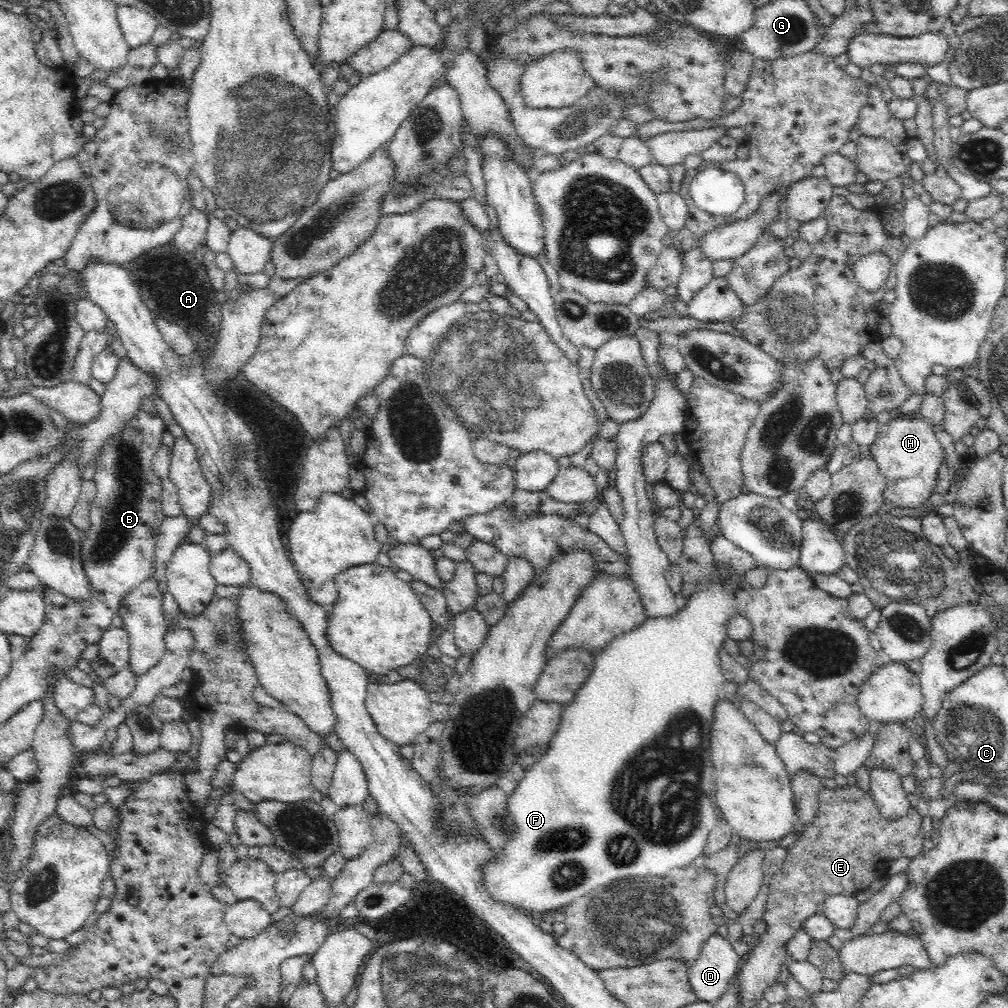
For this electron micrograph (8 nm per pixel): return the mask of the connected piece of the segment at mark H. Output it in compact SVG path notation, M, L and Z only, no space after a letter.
M894 415L888 424L879 426L877 437L866 448L886 480L886 488L882 492L884 504L894 508L917 509L935 496L934 488L939 468L943 466L944 449L924 418Z

